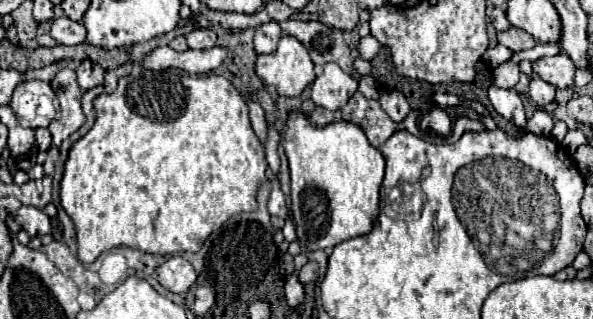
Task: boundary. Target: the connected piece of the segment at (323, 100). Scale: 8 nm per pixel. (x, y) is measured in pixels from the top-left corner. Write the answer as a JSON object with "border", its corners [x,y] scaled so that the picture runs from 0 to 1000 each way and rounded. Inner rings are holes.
{"border":[[[550,197],[546,229],[526,260],[526,317],[546,342],[577,342],[600,279],[604,260],[590,235],[583,235],[567,197]]]}

